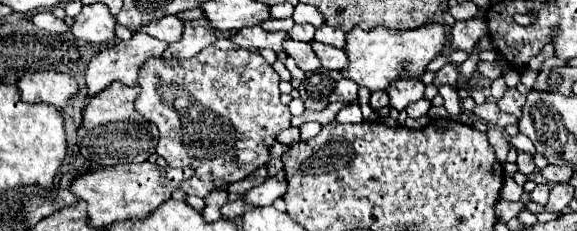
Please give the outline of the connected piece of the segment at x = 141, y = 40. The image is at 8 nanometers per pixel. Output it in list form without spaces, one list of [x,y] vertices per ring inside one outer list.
[[[135,32],[131,40],[127,40],[127,42],[119,40],[119,42],[115,42],[113,46],[109,46],[107,50],[99,52],[99,54],[91,60],[91,64],[89,64],[87,72],[85,72],[89,96],[101,92],[105,86],[109,86],[109,84],[115,82],[115,80],[119,80],[119,82],[123,82],[123,84],[127,84],[127,86],[137,86],[137,78],[139,78],[139,72],[141,72],[143,64],[145,64],[149,58],[161,58],[161,54],[165,52],[165,48],[167,48],[165,42],[153,38],[153,36],[145,34],[145,32]]]

